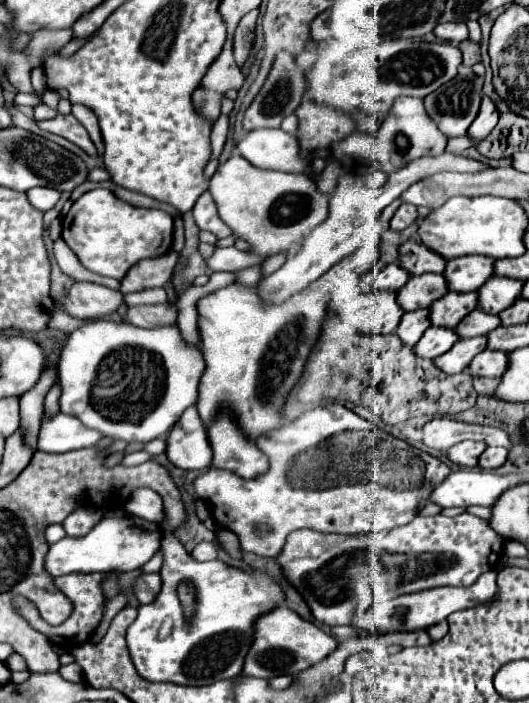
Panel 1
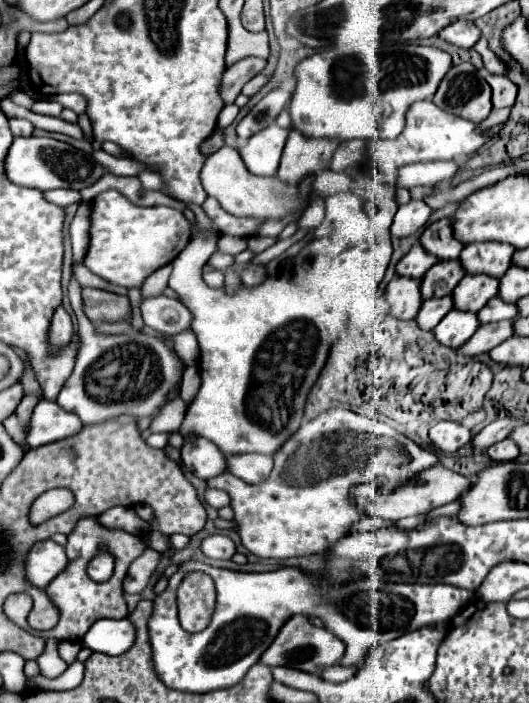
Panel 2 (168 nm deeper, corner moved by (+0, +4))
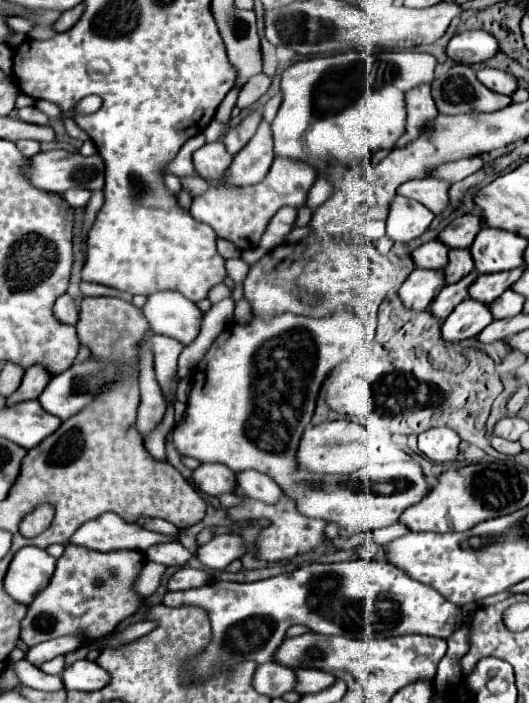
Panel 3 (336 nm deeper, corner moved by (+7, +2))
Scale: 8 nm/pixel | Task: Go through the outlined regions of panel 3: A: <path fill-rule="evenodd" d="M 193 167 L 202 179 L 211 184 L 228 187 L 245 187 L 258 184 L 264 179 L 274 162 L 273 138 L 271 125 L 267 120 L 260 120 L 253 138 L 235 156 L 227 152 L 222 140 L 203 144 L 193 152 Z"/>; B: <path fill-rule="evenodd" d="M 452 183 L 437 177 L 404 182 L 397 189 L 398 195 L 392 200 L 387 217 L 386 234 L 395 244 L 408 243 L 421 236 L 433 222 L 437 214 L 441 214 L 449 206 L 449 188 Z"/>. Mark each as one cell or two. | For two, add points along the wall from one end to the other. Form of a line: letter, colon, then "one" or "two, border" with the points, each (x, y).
A: two, border (234, 156), (226, 170), (217, 183)
B: two, border (398, 195), (402, 194), (417, 199), (436, 214)

